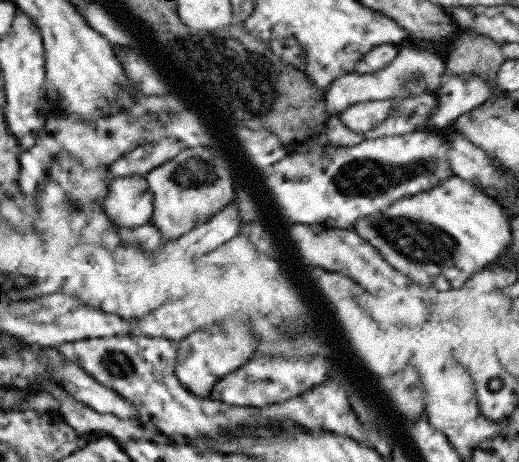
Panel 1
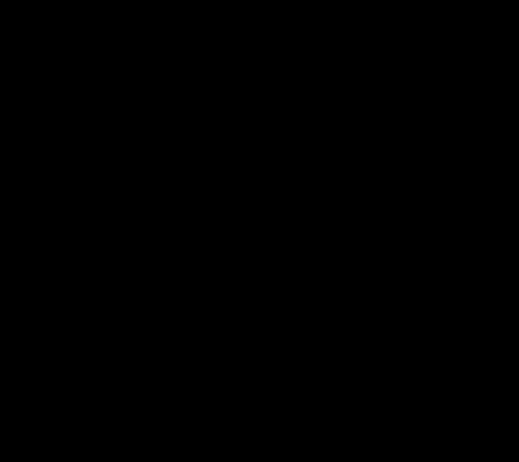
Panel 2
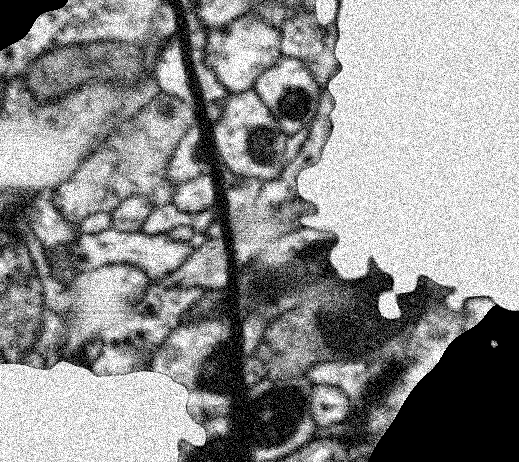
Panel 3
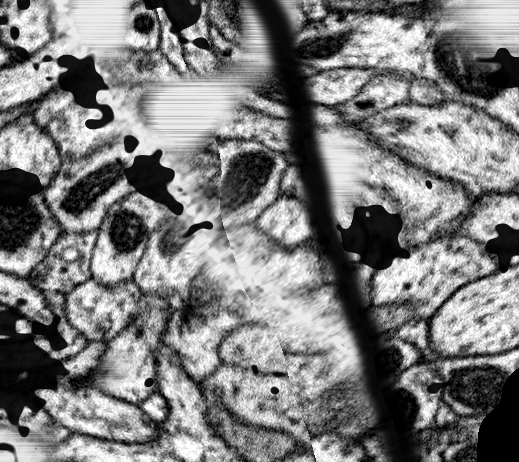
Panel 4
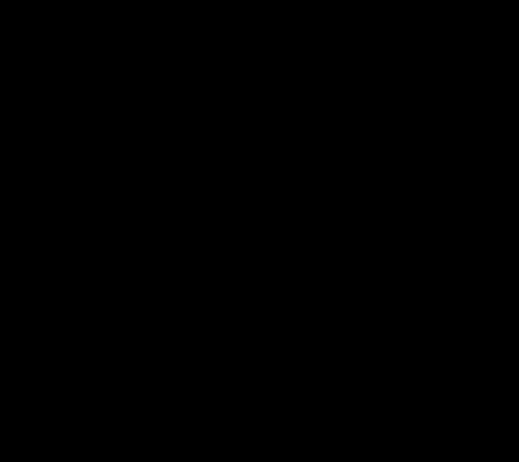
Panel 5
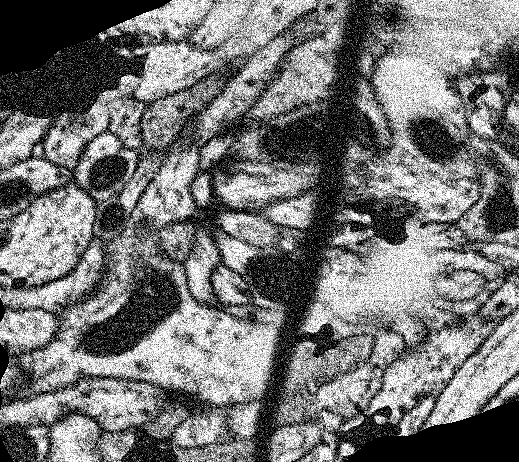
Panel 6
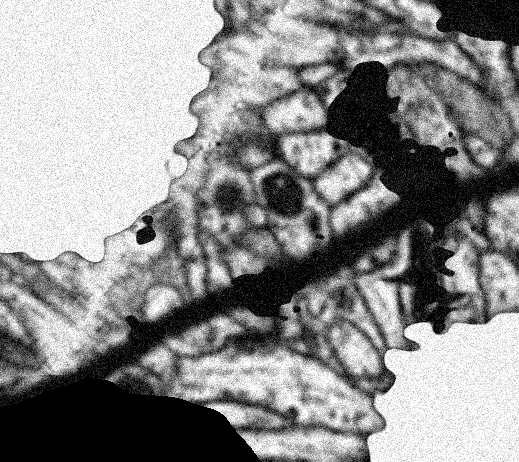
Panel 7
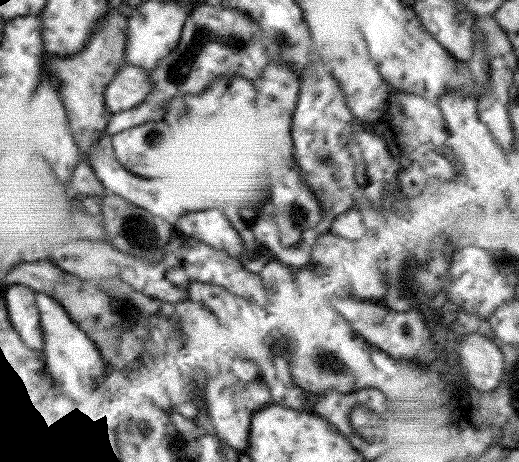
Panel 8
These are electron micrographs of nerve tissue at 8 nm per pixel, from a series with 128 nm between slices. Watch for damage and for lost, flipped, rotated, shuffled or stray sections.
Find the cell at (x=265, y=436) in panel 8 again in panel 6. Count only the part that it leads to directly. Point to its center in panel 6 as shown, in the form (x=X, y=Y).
(x=43, y=241)

